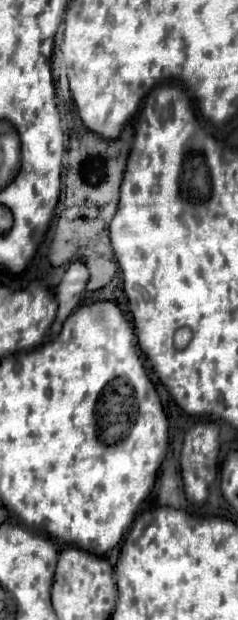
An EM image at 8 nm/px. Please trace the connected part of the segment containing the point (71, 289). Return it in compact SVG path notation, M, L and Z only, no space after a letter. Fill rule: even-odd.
M71 262L67 266L65 276L61 278L61 282L55 290L59 310L57 310L55 324L51 326L51 336L57 336L61 332L61 324L65 322L65 318L81 304L81 294L85 292L87 282L89 282L89 272L87 272L85 264L83 262Z

